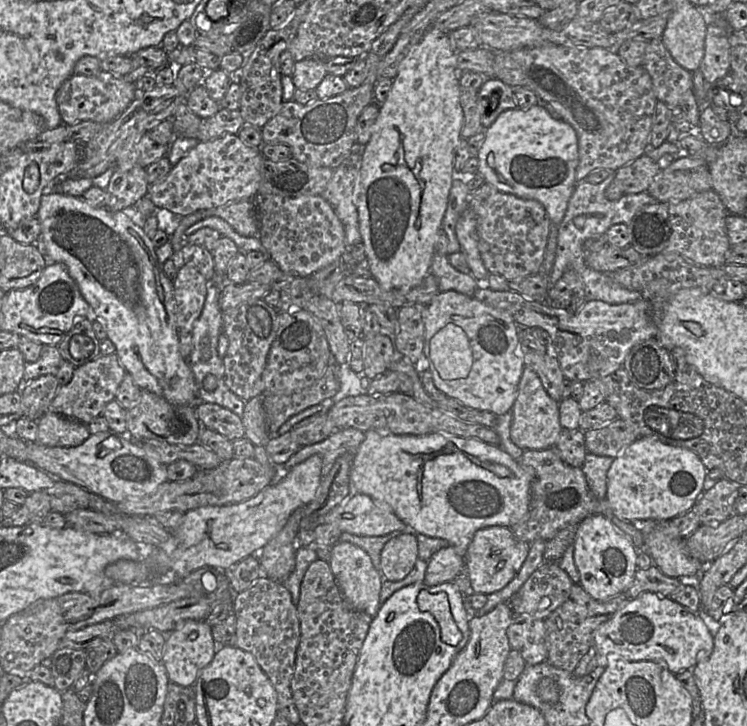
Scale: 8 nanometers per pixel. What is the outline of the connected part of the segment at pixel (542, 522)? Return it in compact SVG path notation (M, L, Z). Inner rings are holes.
M554 448L525 450L516 461L532 475L529 511L518 523L510 527L518 539L529 544L535 541L547 542L560 531L577 527L591 515L603 515L629 538L638 551L644 551L644 533L636 528L634 523L619 519L605 499L596 498L588 487L582 468L564 463Z

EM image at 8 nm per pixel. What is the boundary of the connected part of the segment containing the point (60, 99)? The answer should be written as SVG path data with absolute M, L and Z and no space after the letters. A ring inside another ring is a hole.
M101 71L94 76L72 75L58 89L56 102L62 124L74 125L82 121L108 124L119 117L136 97L135 84Z

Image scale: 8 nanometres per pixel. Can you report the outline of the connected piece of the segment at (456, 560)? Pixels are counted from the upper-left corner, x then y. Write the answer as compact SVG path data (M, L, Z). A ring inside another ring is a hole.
M454 547L441 548L427 562L423 583L426 586L437 586L453 580L465 570L464 558L457 554Z

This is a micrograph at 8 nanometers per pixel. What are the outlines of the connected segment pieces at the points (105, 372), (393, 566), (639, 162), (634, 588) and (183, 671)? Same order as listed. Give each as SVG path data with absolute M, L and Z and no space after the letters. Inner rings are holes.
M115 353L105 357L99 356L74 369L72 379L66 385L59 387L48 411L87 425L102 414L108 403L115 400L117 390L125 374L125 370Z
M413 531L396 534L382 548L380 577L389 582L399 582L412 571L417 559L416 534Z
M644 154L616 171L614 181L624 194L647 191L660 172L660 164Z
M652 565L648 569L637 569L632 584L625 590L628 599L633 599L645 592L668 597L679 589L682 582L678 578L668 577Z
M186 620L166 635L161 663L170 683L192 687L201 671L211 663L215 653L211 626L204 620Z

